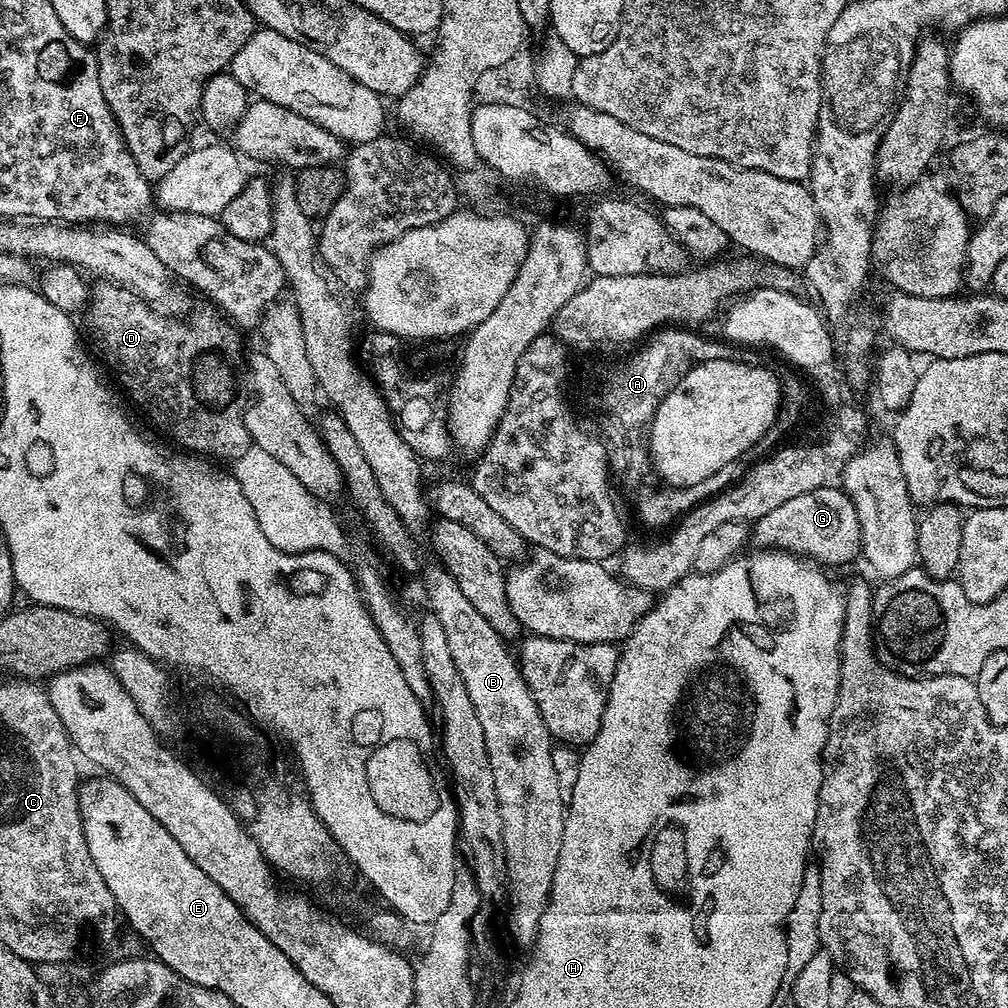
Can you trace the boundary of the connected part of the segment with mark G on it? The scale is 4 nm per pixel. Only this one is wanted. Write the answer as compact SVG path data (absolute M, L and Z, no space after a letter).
M832 487L798 494L798 498L790 498L790 502L782 502L782 506L770 510L770 514L755 521L750 532L751 543L764 550L795 552L821 566L848 564L855 556L859 557L862 549L858 510L843 487Z

